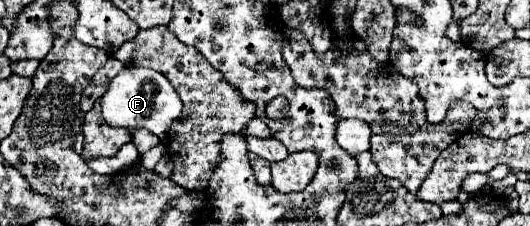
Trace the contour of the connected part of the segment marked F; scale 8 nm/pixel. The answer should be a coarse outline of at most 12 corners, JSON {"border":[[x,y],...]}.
{"border":[[126,66],[102,96],[110,126],[166,138],[182,102],[168,78]]}

